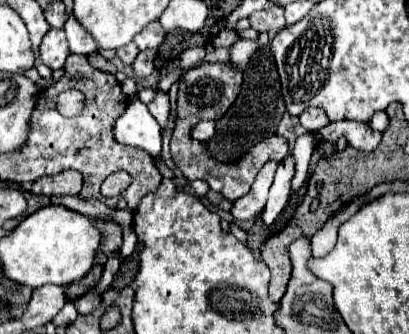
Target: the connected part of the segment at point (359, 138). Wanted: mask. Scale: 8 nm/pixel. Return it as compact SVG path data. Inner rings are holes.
M330 122L328 126L320 128L316 132L318 142L338 142L344 138L348 146L362 150L362 152L372 152L382 140L382 134L376 134L374 130L368 130L364 122Z

